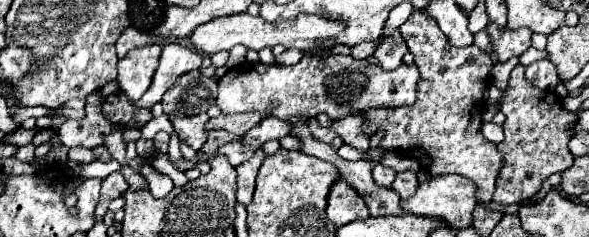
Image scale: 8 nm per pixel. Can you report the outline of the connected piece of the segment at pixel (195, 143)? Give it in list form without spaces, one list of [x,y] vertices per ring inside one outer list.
[[[200,113],[200,115],[194,115],[194,117],[168,117],[170,123],[174,125],[174,131],[176,135],[188,143],[192,149],[200,151],[200,147],[204,145],[206,141],[206,129],[204,129],[204,123],[208,121],[208,115],[206,113]]]

